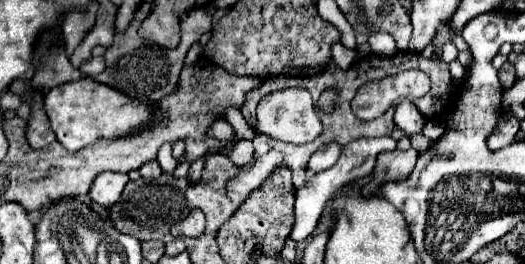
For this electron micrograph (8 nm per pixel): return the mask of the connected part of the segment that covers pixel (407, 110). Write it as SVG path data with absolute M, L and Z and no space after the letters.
M404 100L398 104L394 112L394 122L396 122L396 128L400 128L410 138L414 134L422 134L426 118L418 112L418 108L412 102Z

